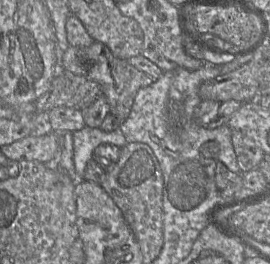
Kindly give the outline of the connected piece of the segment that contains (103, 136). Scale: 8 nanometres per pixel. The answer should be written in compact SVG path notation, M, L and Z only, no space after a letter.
M84 126L73 132L73 160L78 180L83 179L87 163L94 157L94 149L100 144L122 148L127 144L120 127L111 132Z

